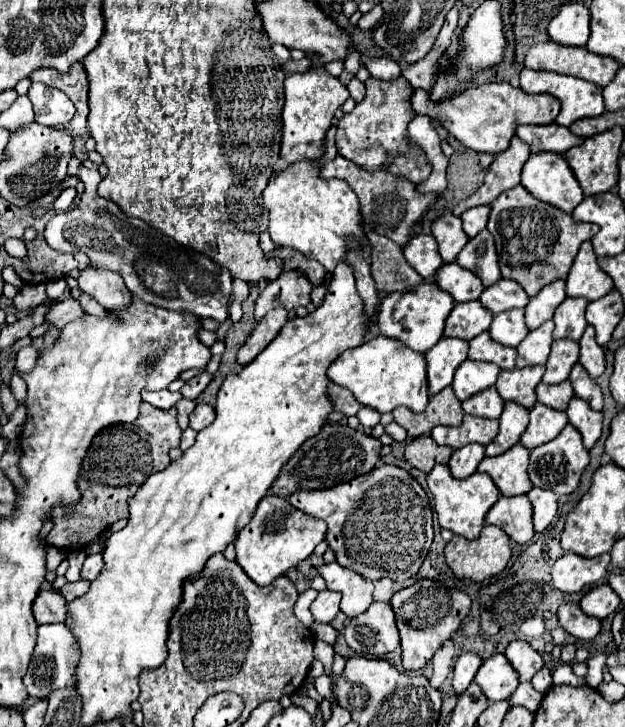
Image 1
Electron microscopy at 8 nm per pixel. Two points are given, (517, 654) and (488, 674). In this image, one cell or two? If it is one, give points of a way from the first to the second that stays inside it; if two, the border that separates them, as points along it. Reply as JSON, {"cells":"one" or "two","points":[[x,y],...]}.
{"cells":"two","points":[[502,651],[513,666],[513,669],[517,672],[520,684]]}

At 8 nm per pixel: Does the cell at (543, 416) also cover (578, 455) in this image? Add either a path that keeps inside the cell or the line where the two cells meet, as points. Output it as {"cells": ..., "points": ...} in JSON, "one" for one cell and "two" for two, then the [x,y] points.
{"cells":"two","points":[[530,450],[536,449],[537,447],[539,447],[539,445],[544,445],[545,443],[552,441],[569,424]]}

